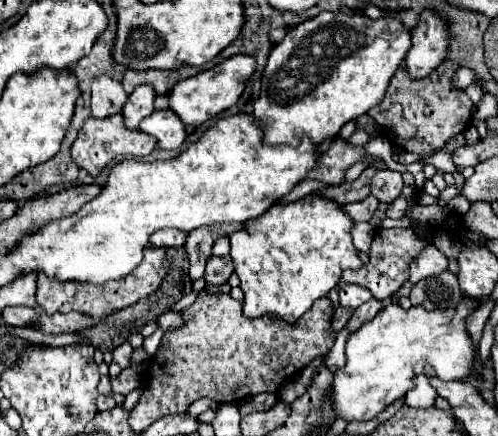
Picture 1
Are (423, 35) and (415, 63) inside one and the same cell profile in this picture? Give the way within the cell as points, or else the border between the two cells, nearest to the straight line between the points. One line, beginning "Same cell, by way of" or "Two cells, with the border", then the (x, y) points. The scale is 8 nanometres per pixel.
Same cell, by way of (422, 49)

